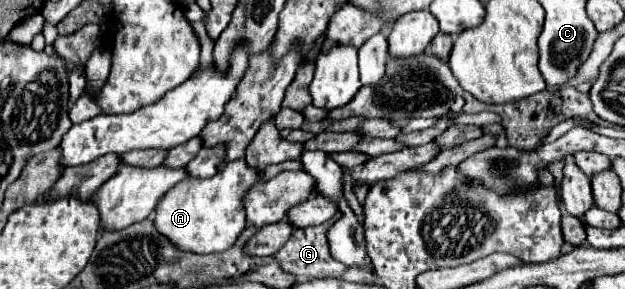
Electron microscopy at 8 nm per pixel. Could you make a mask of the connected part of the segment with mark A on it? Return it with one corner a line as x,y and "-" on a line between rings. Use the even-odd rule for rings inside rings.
245,159
229,161
217,175
209,179
189,177
169,189
155,211
155,227
183,251
217,253
235,245
245,229
245,195
261,179
261,171
249,167

